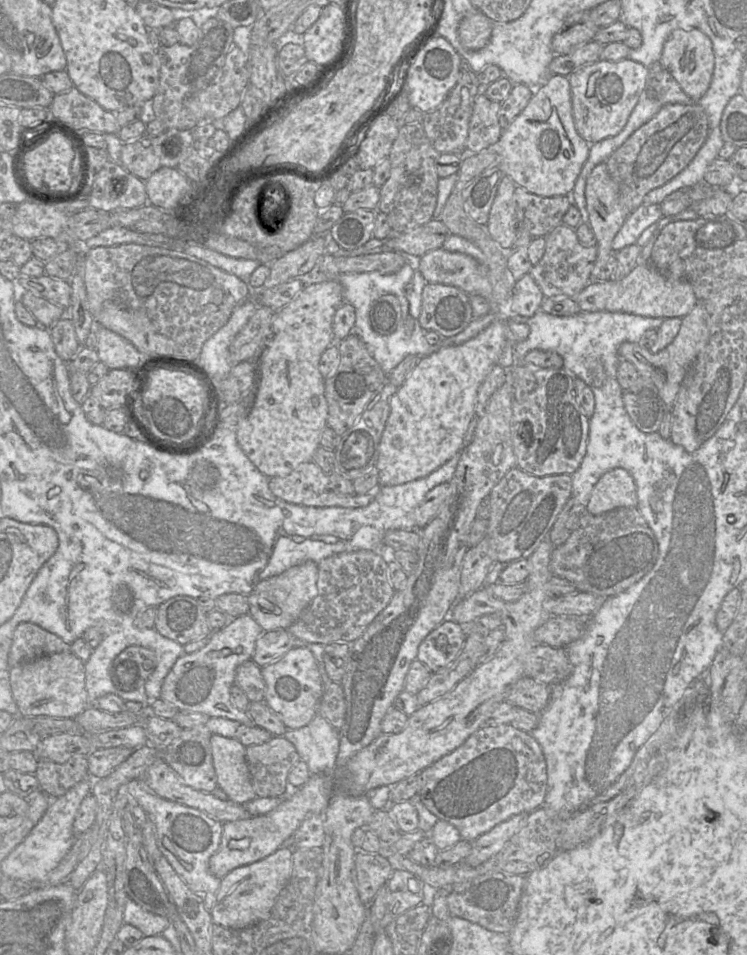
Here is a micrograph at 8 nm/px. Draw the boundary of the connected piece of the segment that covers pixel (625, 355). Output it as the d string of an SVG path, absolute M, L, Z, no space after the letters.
M697 303L692 311L682 318L682 324L674 340L658 353L651 353L638 343L624 342L618 347L620 359L632 363L639 375L649 377L656 385L667 410L672 410L681 384L699 353L709 339L707 313L702 303Z

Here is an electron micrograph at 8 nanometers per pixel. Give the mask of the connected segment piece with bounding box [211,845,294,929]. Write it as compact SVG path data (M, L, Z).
M290 845L282 846L266 858L237 867L224 876L211 911L213 923L225 928L244 929L267 920L277 897L291 878L293 851Z

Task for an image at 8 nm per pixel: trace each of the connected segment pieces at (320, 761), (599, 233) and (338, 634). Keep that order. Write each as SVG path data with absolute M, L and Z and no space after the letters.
M317 714L306 726L283 735L296 748L312 774L335 774L340 732Z
M606 162L598 164L589 174L586 182L585 197L589 225L595 234L598 249L597 259L591 271L591 281L593 281L609 257L614 253L612 248L613 240L630 213L620 202L619 186L611 177Z
M370 550L342 552L323 559L318 563L317 587L316 597L286 630L298 640L323 645L334 642L352 643L361 637L376 616L390 603L396 592L389 579L386 560Z

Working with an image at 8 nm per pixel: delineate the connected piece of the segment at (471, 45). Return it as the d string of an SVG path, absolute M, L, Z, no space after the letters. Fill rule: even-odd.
M478 10L461 20L458 27L460 42L468 50L482 49L490 41L492 29L493 20Z

